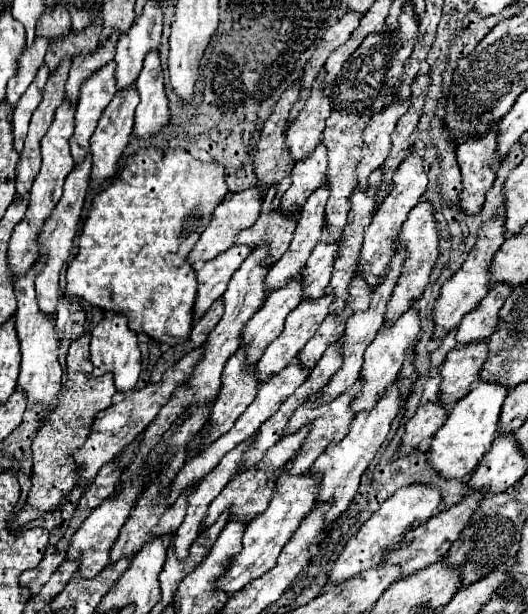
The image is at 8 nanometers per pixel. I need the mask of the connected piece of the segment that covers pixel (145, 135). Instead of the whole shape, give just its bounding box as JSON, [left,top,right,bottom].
[133,51,169,139]

